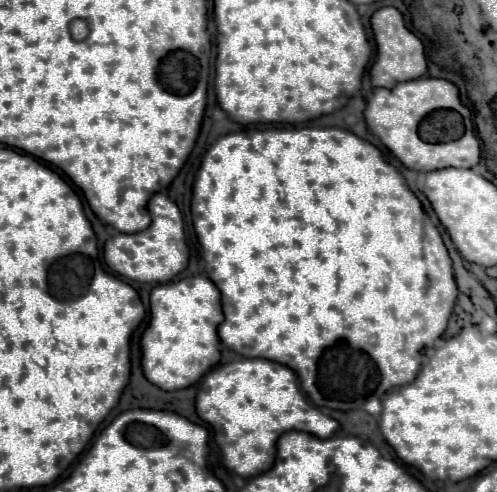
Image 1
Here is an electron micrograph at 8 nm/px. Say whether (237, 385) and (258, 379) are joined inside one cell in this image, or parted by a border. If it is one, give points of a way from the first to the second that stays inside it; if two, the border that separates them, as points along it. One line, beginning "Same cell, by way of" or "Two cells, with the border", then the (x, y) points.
Same cell, by way of (247, 385)

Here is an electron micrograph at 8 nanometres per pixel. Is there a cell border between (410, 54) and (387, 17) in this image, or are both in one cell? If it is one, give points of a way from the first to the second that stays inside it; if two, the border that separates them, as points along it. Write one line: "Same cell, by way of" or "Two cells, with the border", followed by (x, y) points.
Same cell, by way of (410, 51)

